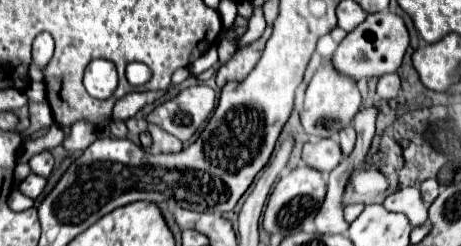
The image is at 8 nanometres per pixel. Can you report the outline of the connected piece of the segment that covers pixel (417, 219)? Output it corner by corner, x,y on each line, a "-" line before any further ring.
405,187
405,189
399,189
399,191
391,193
383,201
383,207
387,211
405,213
413,227
427,221
427,207
423,205
423,199
421,199
421,193
419,193
417,187

